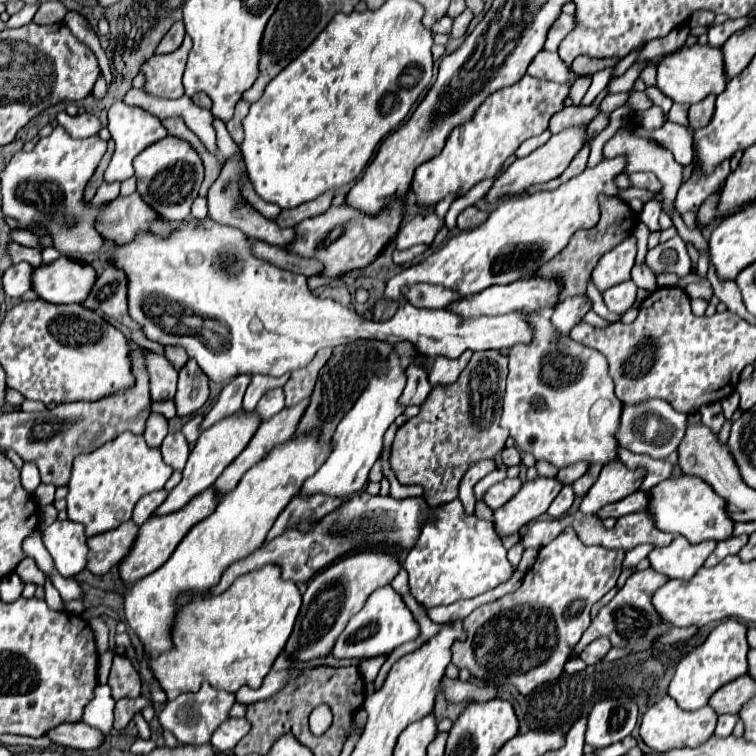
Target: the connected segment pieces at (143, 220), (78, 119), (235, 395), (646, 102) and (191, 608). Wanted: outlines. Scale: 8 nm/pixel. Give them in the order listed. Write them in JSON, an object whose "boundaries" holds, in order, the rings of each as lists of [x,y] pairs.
{"boundaries":[[[[134,192],[110,202],[102,216],[98,216],[98,232],[118,244],[128,244],[138,236],[138,232],[148,232],[156,220],[162,220],[162,216],[146,206],[142,196]]],[[[58,112],[56,116],[58,124],[72,136],[72,138],[86,138],[86,136],[94,136],[100,132],[100,120],[88,112],[84,114],[76,114],[70,116],[66,112]]],[[[242,374],[242,376],[236,376],[228,386],[224,386],[224,390],[220,392],[216,404],[210,408],[210,412],[204,416],[202,424],[200,424],[200,430],[206,430],[210,428],[212,424],[232,416],[234,412],[238,412],[242,408],[242,396],[246,392],[246,386],[250,382],[250,376]]],[[[633,90],[630,97],[628,98],[627,105],[630,105],[634,111],[644,111],[652,106],[652,102],[649,100],[645,92]]],[[[276,564],[238,576],[220,596],[197,598],[178,612],[174,648],[152,660],[150,668],[168,700],[182,692],[198,692],[202,682],[218,690],[236,692],[240,686],[258,688],[292,632],[302,594],[292,580],[284,580]]]]}

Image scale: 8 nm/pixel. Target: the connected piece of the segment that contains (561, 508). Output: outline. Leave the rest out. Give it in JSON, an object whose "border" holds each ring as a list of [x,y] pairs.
{"border":[[[566,484],[566,486],[560,490],[560,494],[554,498],[554,502],[550,504],[548,514],[554,516],[554,518],[560,518],[560,516],[564,516],[564,514],[568,512],[568,508],[572,506],[572,502],[574,502],[574,490],[572,490],[570,484]]]}

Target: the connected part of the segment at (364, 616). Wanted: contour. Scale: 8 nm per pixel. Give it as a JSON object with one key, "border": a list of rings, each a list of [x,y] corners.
{"border":[[[388,584],[382,586],[378,590],[374,590],[364,608],[354,614],[348,622],[348,626],[344,628],[344,632],[340,634],[332,654],[334,658],[358,658],[358,656],[380,656],[380,654],[390,654],[394,648],[416,640],[420,636],[420,626],[414,618],[414,614],[410,612],[410,608],[404,604],[402,596]]]}

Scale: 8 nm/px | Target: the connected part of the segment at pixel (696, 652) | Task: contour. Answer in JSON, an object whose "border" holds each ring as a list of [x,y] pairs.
{"border":[[[724,620],[720,622],[704,640],[704,644],[692,648],[676,666],[676,674],[670,682],[668,694],[678,702],[684,710],[700,710],[708,704],[710,696],[722,688],[724,684],[736,680],[738,676],[748,672],[748,628],[738,620]]]}

